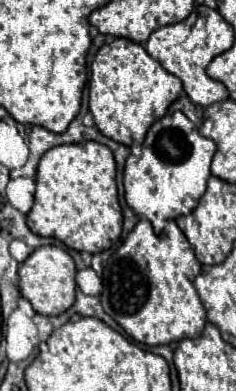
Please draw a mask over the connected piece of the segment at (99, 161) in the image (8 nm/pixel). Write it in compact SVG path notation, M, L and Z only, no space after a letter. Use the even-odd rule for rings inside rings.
M96 141L58 145L48 149L38 165L34 205L28 227L42 237L54 237L76 251L100 253L118 243L122 235L122 209L116 189L116 163L112 151Z

